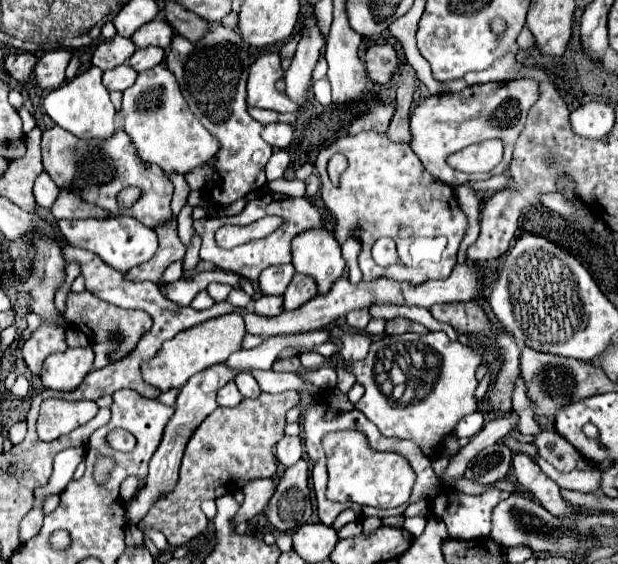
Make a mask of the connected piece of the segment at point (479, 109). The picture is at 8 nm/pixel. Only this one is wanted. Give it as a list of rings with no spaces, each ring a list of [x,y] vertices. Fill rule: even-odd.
[[[520,78],[520,80],[510,80],[510,82],[490,82],[490,84],[478,84],[478,86],[468,86],[462,92],[454,94],[438,94],[426,98],[410,116],[410,130],[412,130],[412,150],[424,164],[424,168],[442,182],[450,182],[452,186],[460,186],[468,180],[486,180],[494,174],[502,174],[510,160],[512,160],[512,150],[516,144],[516,138],[520,136],[526,114],[530,106],[540,98],[538,92],[538,82],[532,78]],[[488,138],[500,138],[504,142],[504,158],[502,162],[486,174],[458,174],[458,170],[450,168],[446,158],[470,144],[484,142]]]

